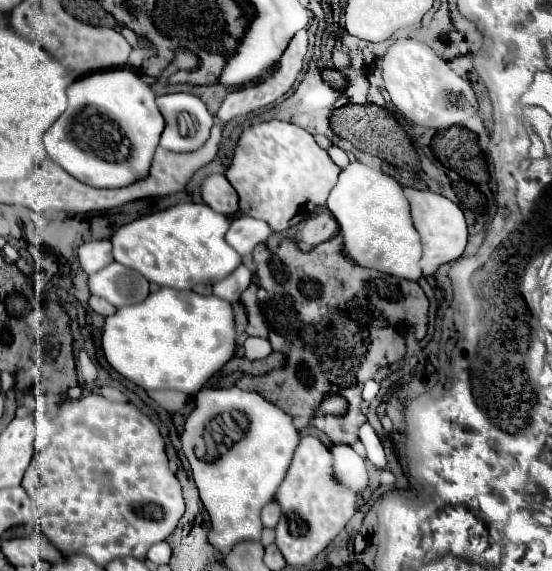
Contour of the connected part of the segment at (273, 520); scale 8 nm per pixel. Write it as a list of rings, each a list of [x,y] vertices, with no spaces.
[[[270,501],[264,509],[262,509],[262,525],[264,527],[276,527],[280,519],[280,505],[276,501]]]

